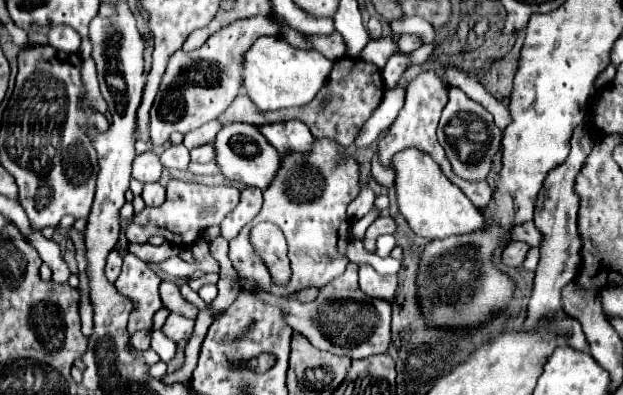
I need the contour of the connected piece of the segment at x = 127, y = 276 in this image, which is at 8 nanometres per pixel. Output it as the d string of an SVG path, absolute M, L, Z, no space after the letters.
M131 253L125 257L123 271L119 279L115 281L115 289L121 295L131 297L139 303L139 317L143 317L143 311L149 313L149 327L133 327L129 335L137 331L153 329L153 315L163 307L161 297L159 297L159 283L161 283L161 277L155 271L151 271L145 261L137 259Z

